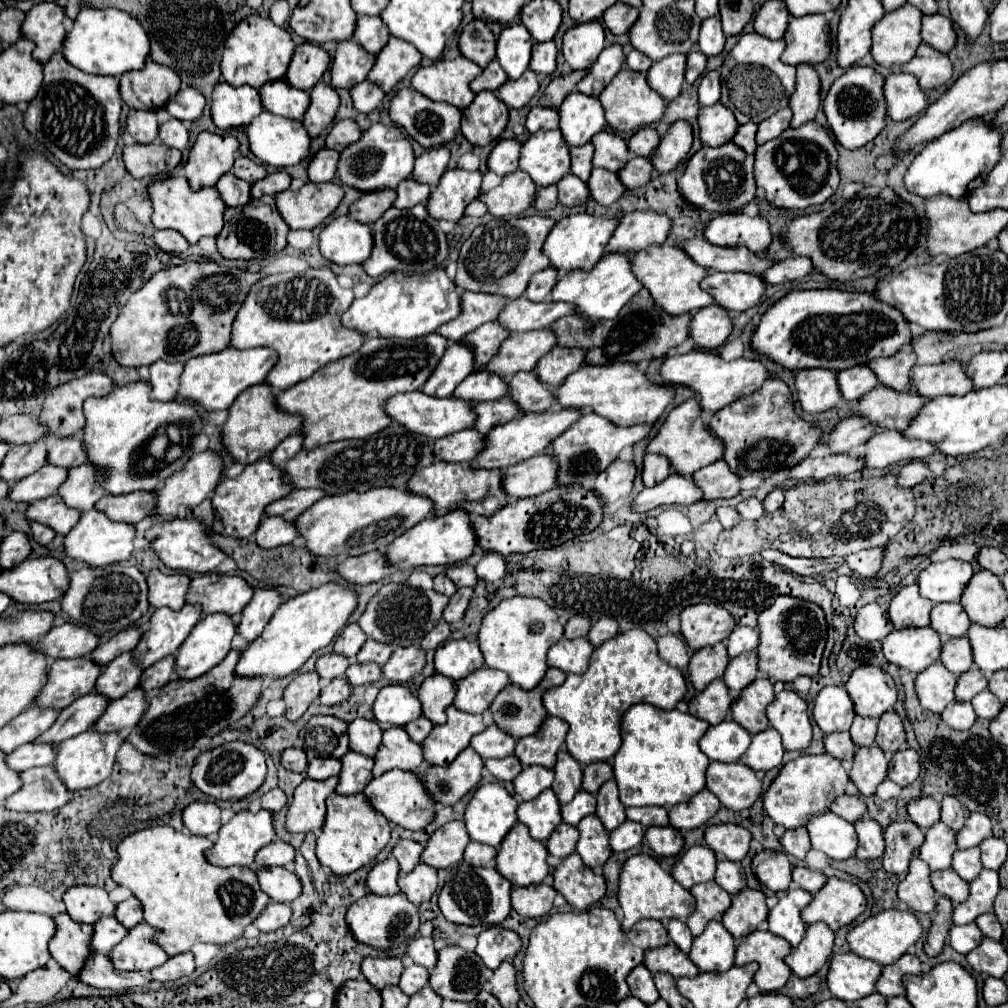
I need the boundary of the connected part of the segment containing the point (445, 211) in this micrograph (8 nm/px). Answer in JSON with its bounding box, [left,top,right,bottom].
[426,168,480,222]

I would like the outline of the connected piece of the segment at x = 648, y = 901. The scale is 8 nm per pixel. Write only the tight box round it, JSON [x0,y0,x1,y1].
[618,854,694,930]

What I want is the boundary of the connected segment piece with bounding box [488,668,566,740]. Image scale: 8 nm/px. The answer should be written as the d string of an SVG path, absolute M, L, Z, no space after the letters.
M548 668L548 670L546 670L546 676L542 678L542 682L540 682L536 688L532 688L532 690L524 690L524 688L520 688L520 686L508 684L506 688L502 688L502 692L498 692L498 696L494 698L494 702L492 702L490 708L488 708L488 710L492 712L492 716L494 716L494 724L496 724L502 732L510 734L510 736L516 738L516 740L534 734L534 732L540 728L542 720L548 716L546 710L544 710L544 706L542 706L542 692L544 692L546 688L552 688L552 686L562 684L564 678L566 678L566 674L564 674L562 670L558 670L558 668Z

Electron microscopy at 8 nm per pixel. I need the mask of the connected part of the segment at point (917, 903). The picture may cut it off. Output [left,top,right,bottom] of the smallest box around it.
[898,858,936,912]

